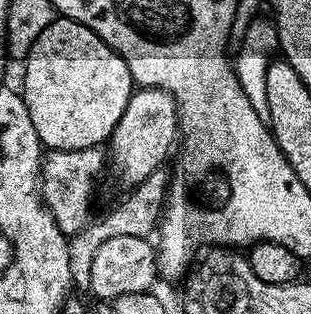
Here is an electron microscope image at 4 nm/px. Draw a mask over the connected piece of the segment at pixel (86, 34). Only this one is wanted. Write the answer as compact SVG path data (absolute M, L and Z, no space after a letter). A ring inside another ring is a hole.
M56 19L33 43L25 58L27 70L23 73L21 92L25 107L29 107L29 119L37 127L39 144L52 149L94 149L108 142L129 103L133 82L129 67L89 27L76 21Z

